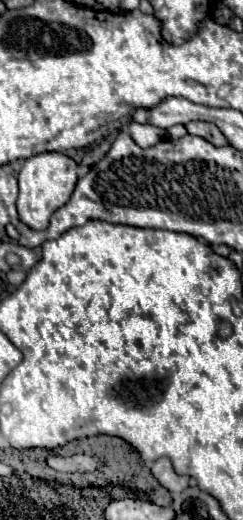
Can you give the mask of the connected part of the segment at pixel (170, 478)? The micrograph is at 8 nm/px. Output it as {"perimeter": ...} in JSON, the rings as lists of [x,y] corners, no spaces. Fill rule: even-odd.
{"perimeter":[[[160,458],[152,464],[152,476],[170,492],[184,492],[188,488],[188,476],[178,476],[172,470],[172,464],[168,458]]]}

